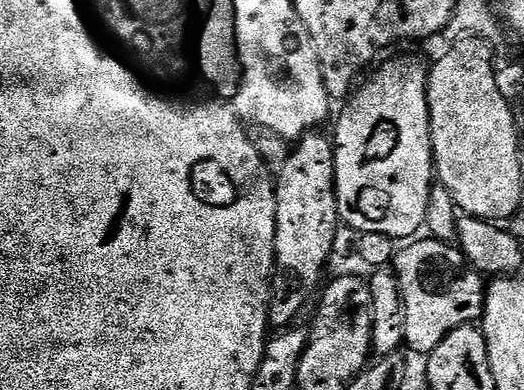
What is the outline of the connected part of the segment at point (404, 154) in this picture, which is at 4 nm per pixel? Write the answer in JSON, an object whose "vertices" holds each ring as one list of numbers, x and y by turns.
{"vertices":[[386,60,372,74,374,77,360,86,361,93,359,89,348,98,349,110,337,121,333,154,338,218,357,229,358,234,379,231,379,235,402,239,422,232,429,193,435,182,435,166,429,122,429,69,421,61,393,60]]}

